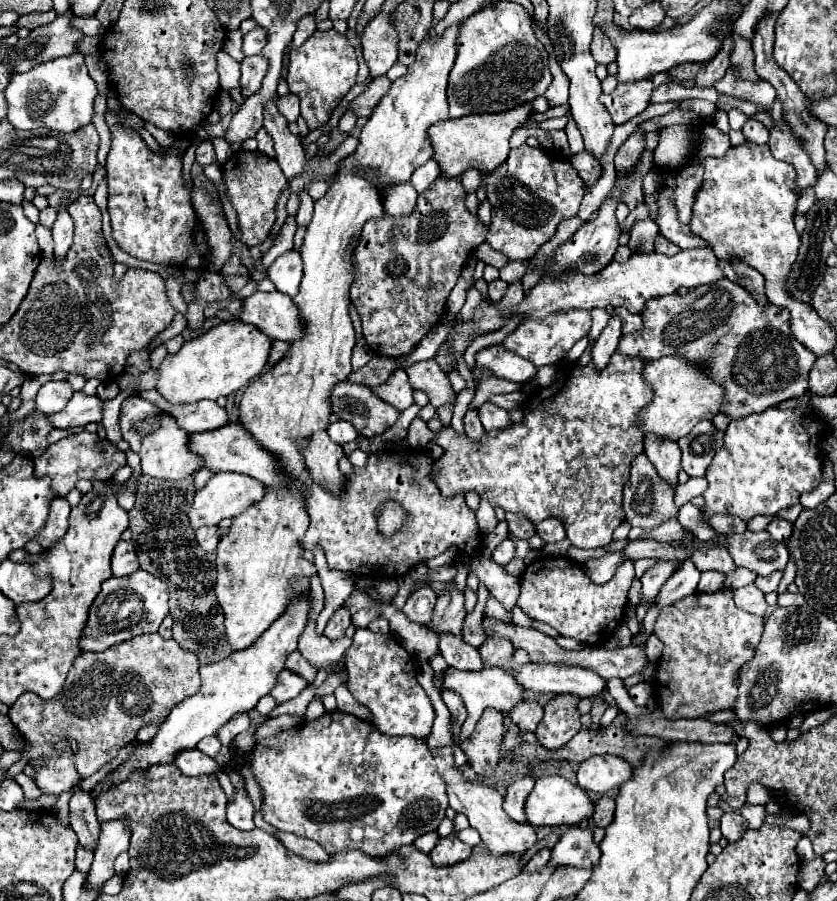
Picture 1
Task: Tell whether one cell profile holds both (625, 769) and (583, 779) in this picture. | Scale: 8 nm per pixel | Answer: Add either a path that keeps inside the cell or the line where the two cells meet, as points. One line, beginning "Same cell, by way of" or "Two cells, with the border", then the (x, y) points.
Same cell, by way of (623, 774), (597, 780)

